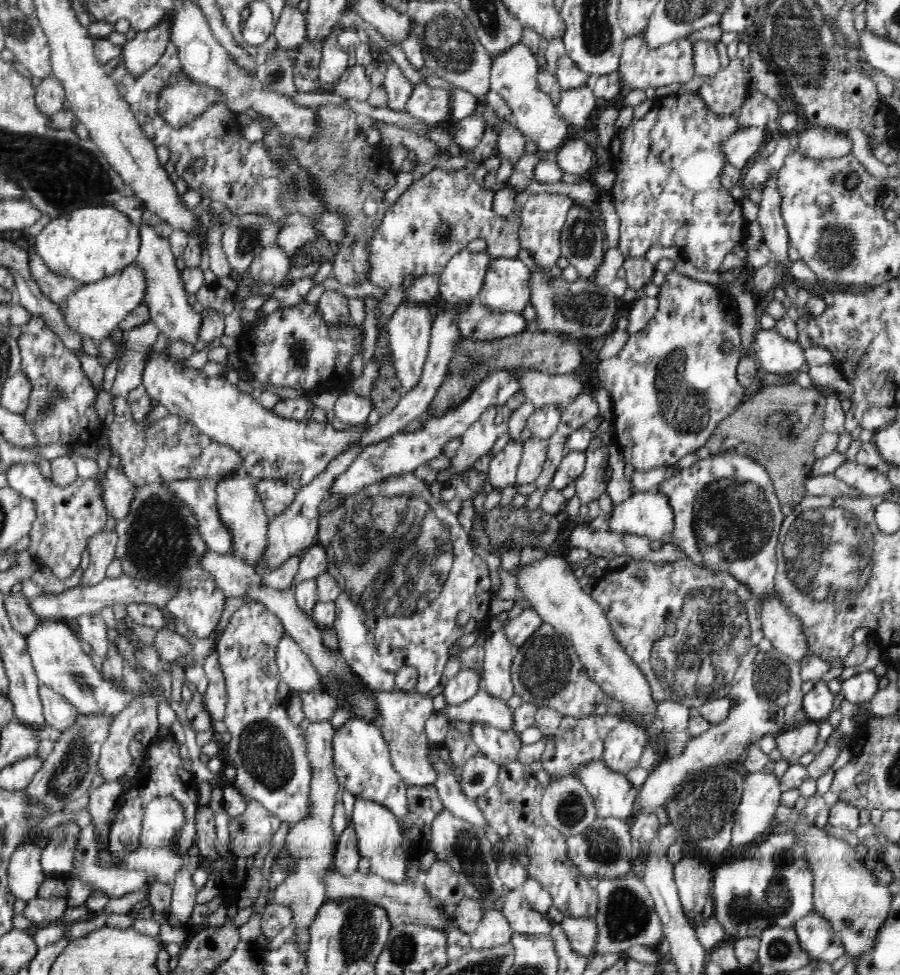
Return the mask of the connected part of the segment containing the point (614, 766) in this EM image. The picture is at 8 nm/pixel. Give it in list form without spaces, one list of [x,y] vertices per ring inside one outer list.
[[[622,718],[606,737],[602,754],[603,766],[620,775],[628,774],[638,766],[648,742],[649,735],[645,728]]]

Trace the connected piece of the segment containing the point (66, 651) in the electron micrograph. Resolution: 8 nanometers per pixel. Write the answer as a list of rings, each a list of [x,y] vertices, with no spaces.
[[[39,620],[36,628],[25,639],[39,683],[62,695],[82,715],[102,713],[114,717],[138,696],[126,689],[120,691],[112,680],[96,670],[93,657],[82,651],[80,637],[71,622]]]

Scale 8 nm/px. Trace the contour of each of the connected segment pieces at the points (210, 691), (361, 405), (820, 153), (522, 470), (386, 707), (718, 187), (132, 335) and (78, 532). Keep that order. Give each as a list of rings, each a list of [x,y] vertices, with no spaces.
[[[211,651],[204,662],[204,671],[208,678],[208,687],[203,694],[203,707],[211,720],[224,720],[227,707],[226,679],[218,661],[218,653]]]
[[[349,387],[340,392],[334,407],[334,416],[346,424],[364,425],[372,412],[371,397],[356,395]]]
[[[810,130],[797,133],[795,143],[804,151],[804,155],[822,159],[843,157],[851,152],[852,144],[848,136],[834,130]]]
[[[532,436],[522,443],[522,462],[517,468],[517,484],[532,484],[541,475],[547,459],[549,441]]]
[[[398,690],[374,692],[375,696],[375,717],[371,722],[380,729],[384,740],[389,745],[389,753],[393,767],[404,782],[414,785],[434,785],[434,770],[431,770],[430,762],[427,762],[430,754],[431,741],[424,733],[426,720],[435,712],[432,696],[416,693],[405,693]]]
[[[690,92],[690,94],[684,94],[684,96],[678,95],[678,98],[674,95],[674,98],[662,97],[655,99],[655,104],[652,106],[652,109],[643,118],[632,122],[624,132],[618,133],[612,138],[611,144],[607,150],[609,152],[610,167],[613,173],[616,174],[616,181],[610,194],[614,204],[616,204],[616,214],[620,219],[618,249],[624,256],[644,256],[645,252],[651,246],[654,246],[654,244],[659,244],[664,248],[676,246],[683,258],[689,259],[696,268],[708,272],[717,272],[728,252],[730,252],[736,244],[746,241],[749,224],[742,215],[743,205],[739,200],[731,196],[730,190],[722,186],[721,182],[721,174],[727,163],[722,144],[736,135],[736,130],[738,130],[738,120],[736,120],[736,118],[738,118],[738,114],[716,115],[716,113],[712,113],[712,111],[706,107],[706,103],[702,101],[702,97]]]
[[[152,320],[126,332],[124,352],[118,360],[117,375],[111,388],[111,396],[124,396],[142,383],[145,362],[156,343],[159,331]]]
[[[32,462],[12,466],[6,478],[10,487],[34,502],[36,520],[28,533],[28,552],[37,568],[50,567],[56,578],[66,580],[80,567],[89,540],[106,528],[109,516],[96,479],[86,480],[78,476],[64,488],[45,478],[38,464]]]

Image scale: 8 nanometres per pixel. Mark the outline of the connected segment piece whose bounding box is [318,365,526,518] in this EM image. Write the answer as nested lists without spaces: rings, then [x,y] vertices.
[[[516,365],[511,369],[492,372],[477,384],[469,398],[457,410],[446,412],[440,418],[432,418],[432,420],[428,420],[426,426],[415,429],[413,432],[402,431],[380,442],[365,446],[356,455],[354,462],[348,466],[346,472],[337,476],[330,486],[329,492],[318,506],[318,518],[332,514],[344,503],[346,498],[358,494],[364,488],[376,484],[383,485],[388,481],[388,478],[398,477],[401,479],[406,473],[414,473],[418,466],[428,464],[432,458],[443,454],[443,445],[452,437],[463,435],[466,429],[482,416],[483,411],[504,405],[518,392],[524,393],[524,383],[520,379],[520,370],[525,367],[524,365]]]

